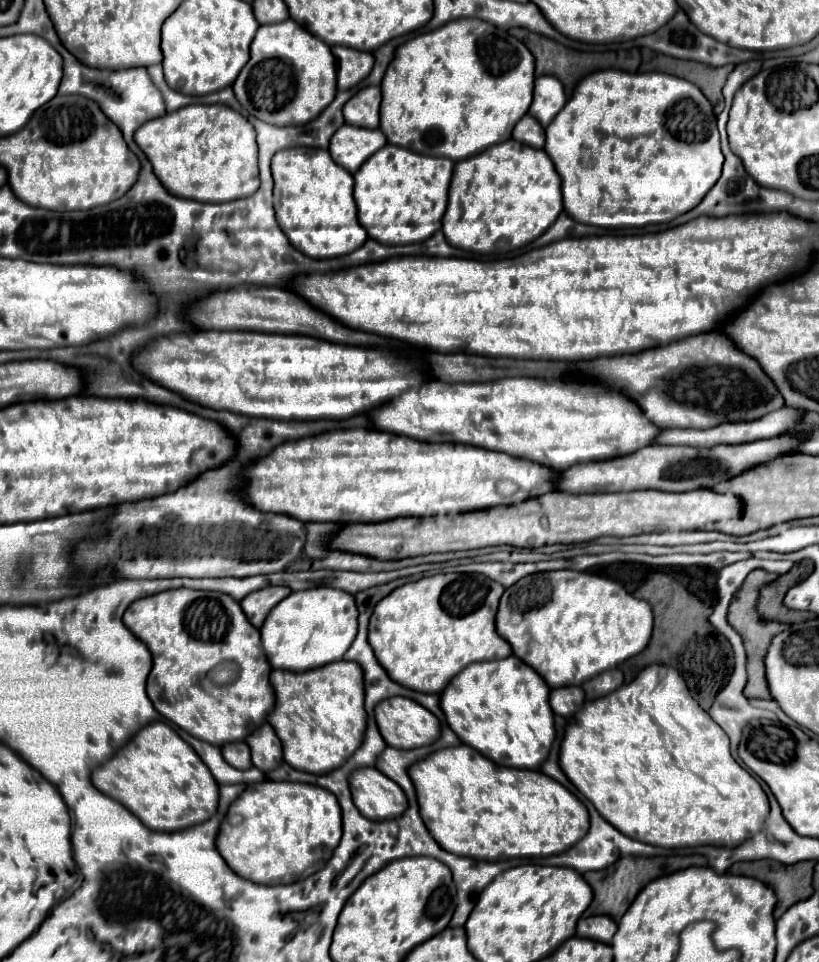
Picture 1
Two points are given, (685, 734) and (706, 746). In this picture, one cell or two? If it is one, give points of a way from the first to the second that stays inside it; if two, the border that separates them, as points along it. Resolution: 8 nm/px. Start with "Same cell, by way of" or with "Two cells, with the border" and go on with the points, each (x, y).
Same cell, by way of (685, 739)

